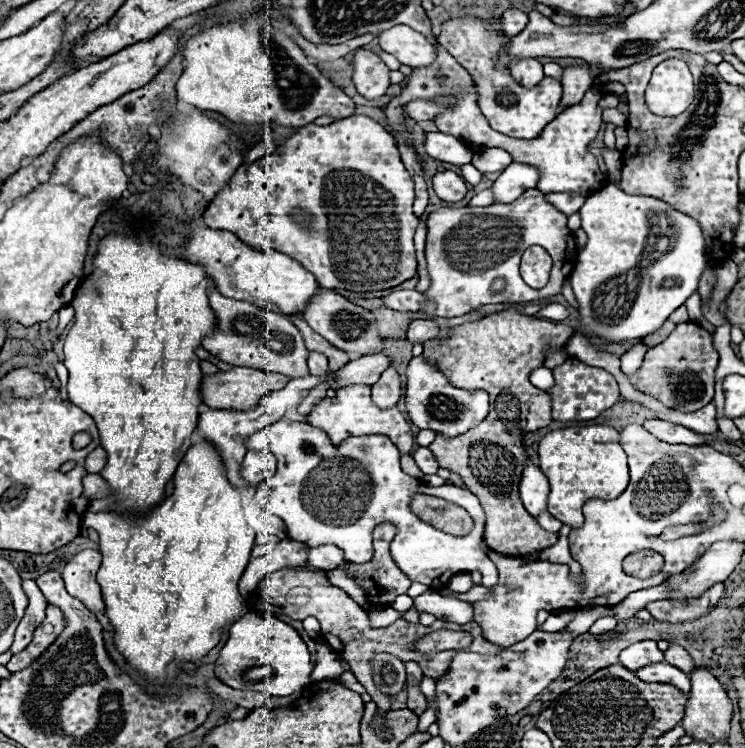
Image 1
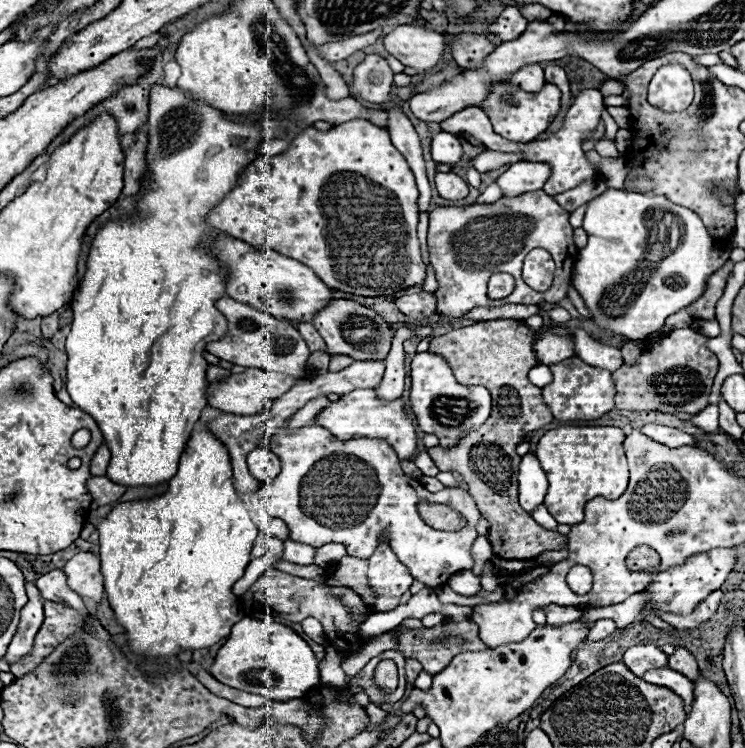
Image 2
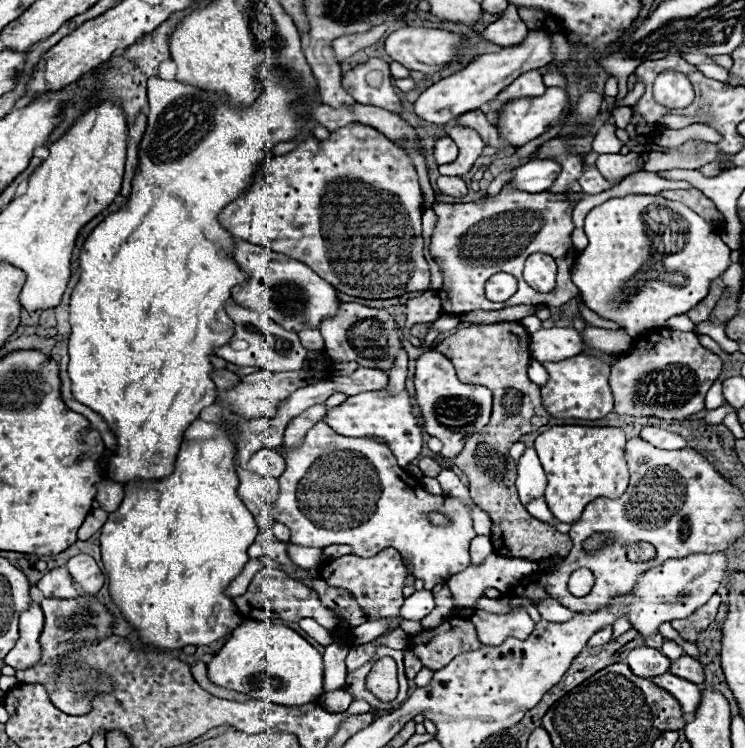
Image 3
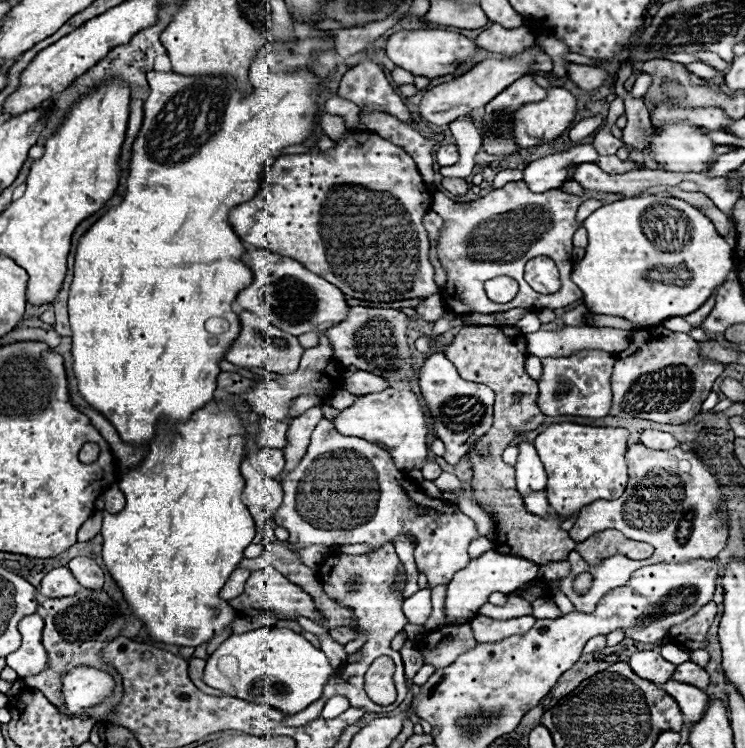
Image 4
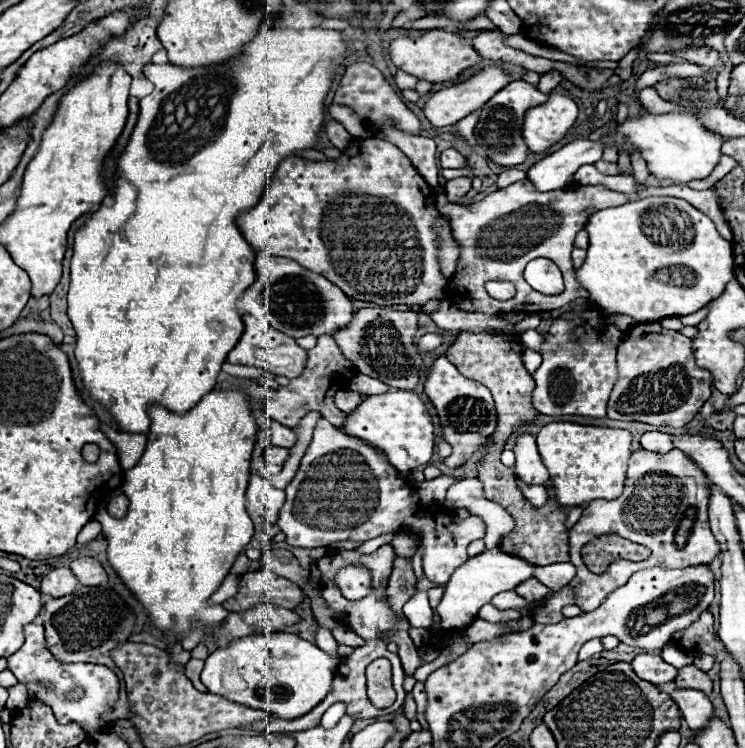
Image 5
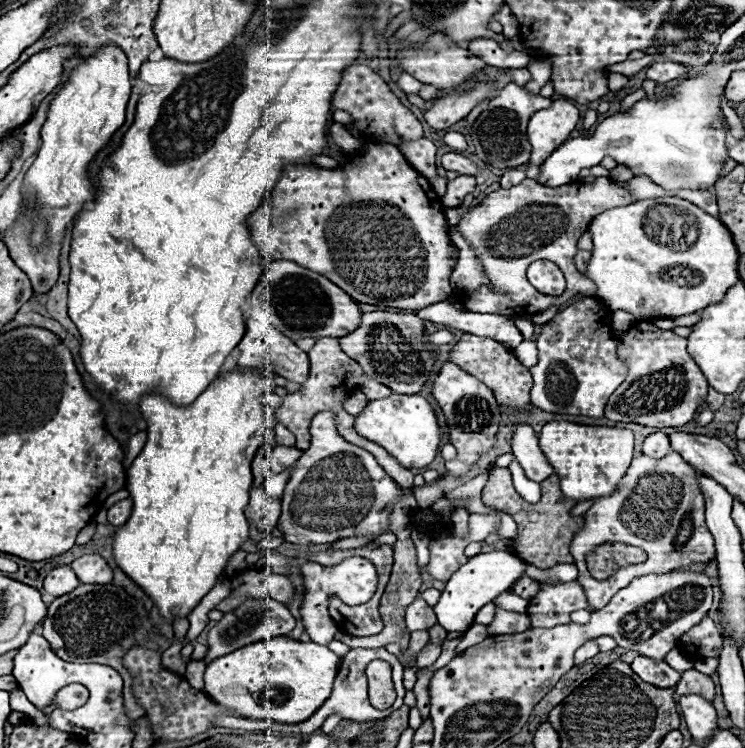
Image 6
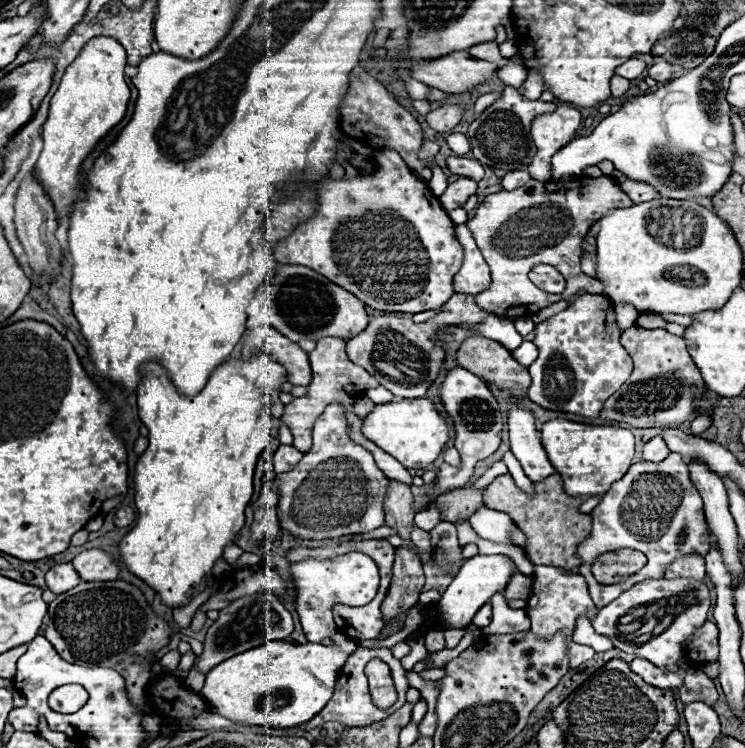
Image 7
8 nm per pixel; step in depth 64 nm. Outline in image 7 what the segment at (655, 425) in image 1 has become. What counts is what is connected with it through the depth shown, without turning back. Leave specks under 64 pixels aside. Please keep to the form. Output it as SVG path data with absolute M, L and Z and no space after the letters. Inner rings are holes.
M654 436L650 438L646 444L644 444L644 460L650 460L650 462L662 462L666 456L670 454L666 442L662 436Z

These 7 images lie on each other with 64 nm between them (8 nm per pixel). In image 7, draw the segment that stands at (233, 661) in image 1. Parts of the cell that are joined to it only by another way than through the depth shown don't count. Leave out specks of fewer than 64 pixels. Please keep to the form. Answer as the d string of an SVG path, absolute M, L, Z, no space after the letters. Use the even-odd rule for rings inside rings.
M336 632L332 640L336 646L324 646L324 644L314 644L314 642L292 644L284 640L268 640L266 644L258 648L240 652L232 656L230 660L224 660L218 666L214 666L206 674L206 684L200 690L200 694L210 704L214 714L220 714L236 722L244 722L250 726L270 724L276 728L292 728L292 726L304 724L306 720L312 720L328 704L334 692L338 672L342 670L342 664L356 650L356 644L350 638L346 638L346 634Z

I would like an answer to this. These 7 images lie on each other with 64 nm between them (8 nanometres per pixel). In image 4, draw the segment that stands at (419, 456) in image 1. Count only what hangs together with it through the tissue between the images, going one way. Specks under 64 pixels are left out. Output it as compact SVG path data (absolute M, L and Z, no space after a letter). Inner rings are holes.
M426 460L422 464L422 474L426 480L436 480L440 476L440 472L442 472L442 468L434 460Z

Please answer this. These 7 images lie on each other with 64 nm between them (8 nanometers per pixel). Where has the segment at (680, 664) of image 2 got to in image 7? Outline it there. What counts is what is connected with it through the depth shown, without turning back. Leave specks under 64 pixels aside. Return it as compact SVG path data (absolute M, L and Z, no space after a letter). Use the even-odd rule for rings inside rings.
M690 668L684 674L684 684L678 688L680 700L690 702L690 700L706 700L706 704L712 704L718 700L718 692L714 688L712 678L708 678L704 672Z

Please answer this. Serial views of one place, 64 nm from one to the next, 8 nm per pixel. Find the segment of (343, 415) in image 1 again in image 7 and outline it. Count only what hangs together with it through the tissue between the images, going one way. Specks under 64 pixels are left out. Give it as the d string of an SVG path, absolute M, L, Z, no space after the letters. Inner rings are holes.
M398 398L386 404L376 404L362 422L362 434L406 468L426 468L440 456L448 442L448 428L444 420L436 412L432 400L424 398Z

